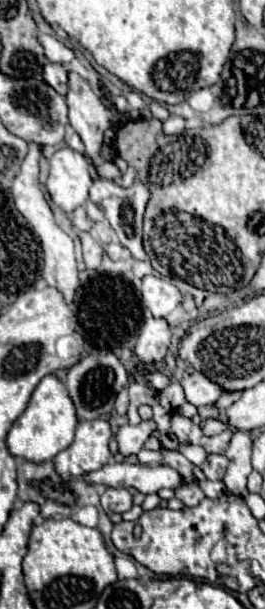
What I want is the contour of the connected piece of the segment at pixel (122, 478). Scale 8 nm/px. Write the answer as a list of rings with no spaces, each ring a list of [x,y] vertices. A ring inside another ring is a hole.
[[[107,463],[99,471],[85,475],[87,483],[105,483],[107,487],[135,487],[143,495],[157,493],[159,489],[179,489],[183,477],[167,465],[129,465],[129,463]]]

